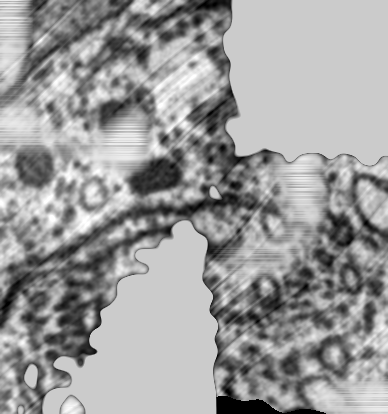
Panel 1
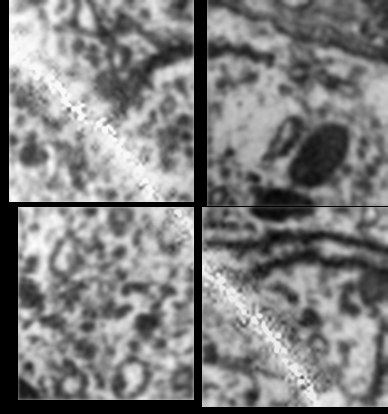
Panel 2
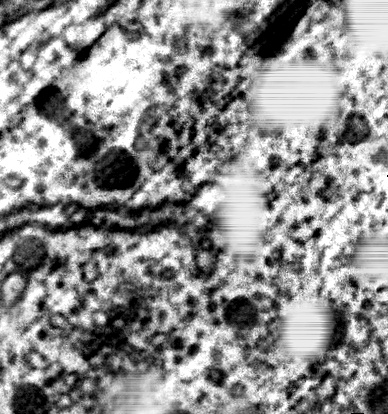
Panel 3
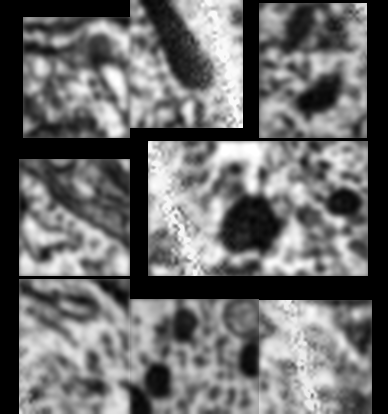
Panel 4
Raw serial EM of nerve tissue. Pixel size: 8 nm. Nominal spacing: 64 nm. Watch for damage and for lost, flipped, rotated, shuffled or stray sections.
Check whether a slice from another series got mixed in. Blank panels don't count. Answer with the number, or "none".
none

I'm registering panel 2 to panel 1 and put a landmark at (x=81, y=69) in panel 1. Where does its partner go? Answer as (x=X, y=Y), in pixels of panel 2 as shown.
(x=349, y=87)

